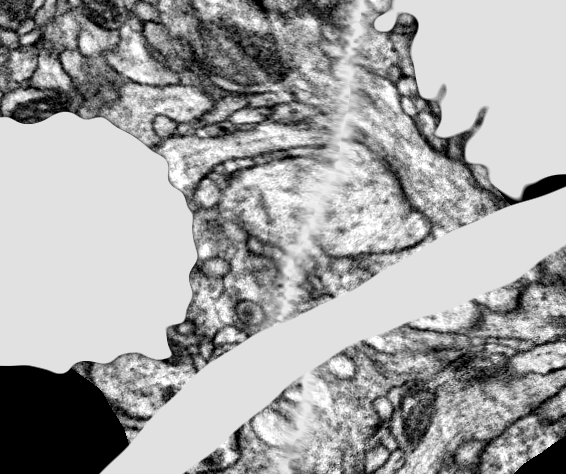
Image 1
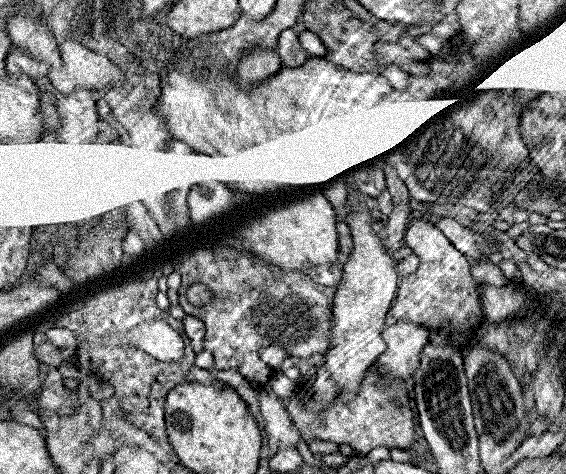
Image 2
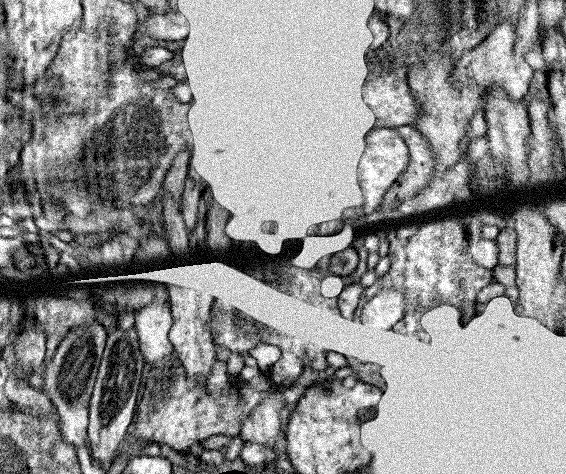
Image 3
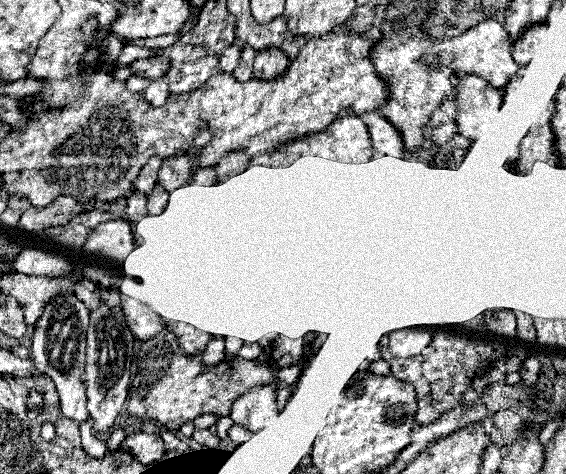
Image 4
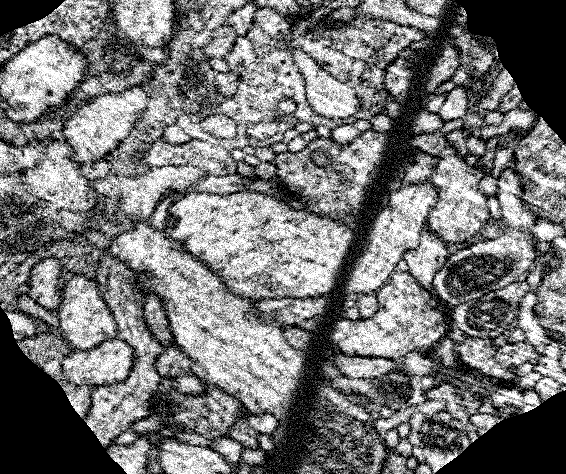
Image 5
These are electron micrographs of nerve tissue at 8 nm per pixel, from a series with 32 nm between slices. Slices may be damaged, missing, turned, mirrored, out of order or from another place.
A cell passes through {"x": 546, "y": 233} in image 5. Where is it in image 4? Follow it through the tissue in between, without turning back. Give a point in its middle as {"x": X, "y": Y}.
{"x": 115, "y": 441}

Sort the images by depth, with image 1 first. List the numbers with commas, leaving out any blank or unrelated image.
1, 4, 3, 2, 5

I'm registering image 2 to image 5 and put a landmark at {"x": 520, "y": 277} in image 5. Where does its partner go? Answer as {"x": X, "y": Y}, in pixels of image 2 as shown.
{"x": 480, "y": 468}

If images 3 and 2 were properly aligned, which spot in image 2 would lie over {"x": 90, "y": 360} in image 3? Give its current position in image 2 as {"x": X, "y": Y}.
{"x": 481, "y": 391}

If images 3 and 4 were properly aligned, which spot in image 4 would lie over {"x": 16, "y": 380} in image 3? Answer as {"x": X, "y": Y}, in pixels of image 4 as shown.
{"x": 5, "y": 354}

